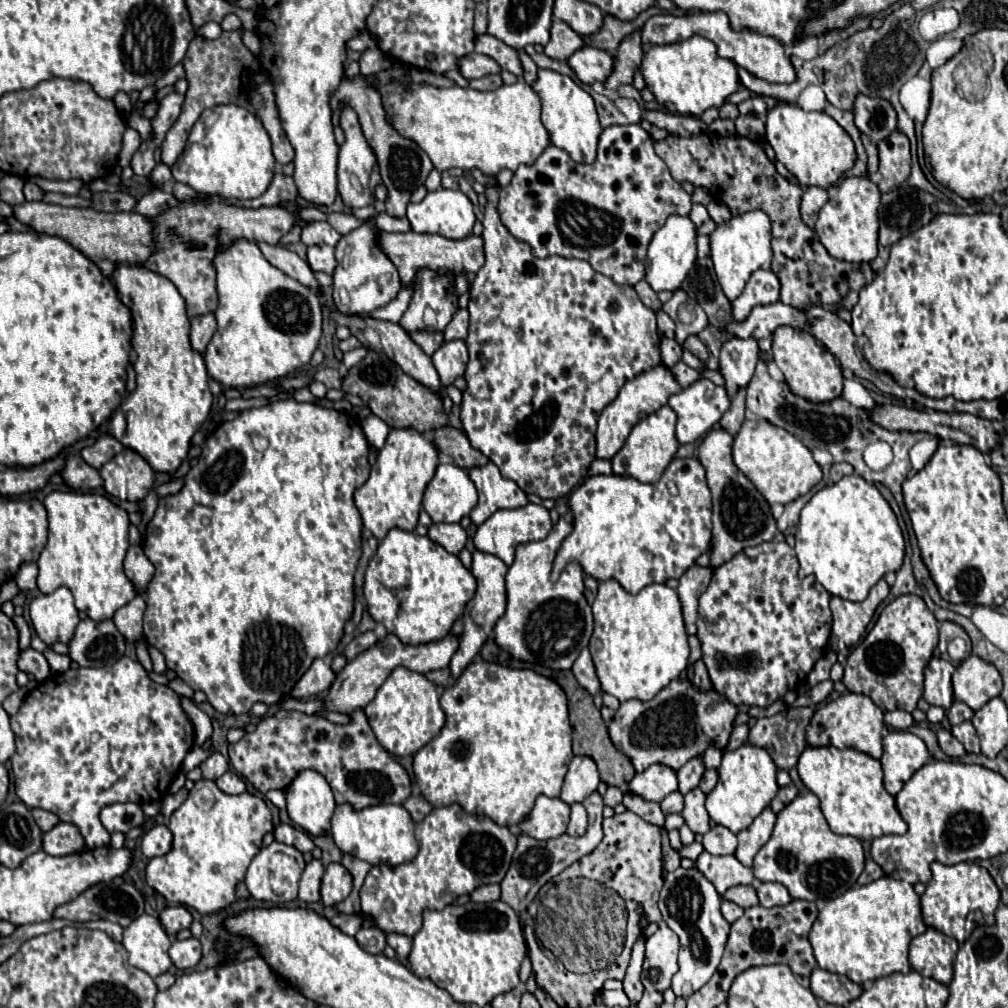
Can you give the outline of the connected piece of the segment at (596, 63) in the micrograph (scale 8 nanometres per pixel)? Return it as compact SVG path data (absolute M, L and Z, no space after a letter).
M583 46L575 54L569 56L567 64L577 74L577 78L583 84L593 82L605 82L613 68L613 56L609 52L603 52L593 46Z

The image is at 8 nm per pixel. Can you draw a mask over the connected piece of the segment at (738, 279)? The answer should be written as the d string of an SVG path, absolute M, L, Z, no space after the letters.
M751 210L741 216L731 218L729 222L719 224L713 234L711 234L711 260L715 264L717 280L729 300L735 300L743 288L745 282L749 280L751 272L763 268L771 268L771 222L765 212L761 210Z

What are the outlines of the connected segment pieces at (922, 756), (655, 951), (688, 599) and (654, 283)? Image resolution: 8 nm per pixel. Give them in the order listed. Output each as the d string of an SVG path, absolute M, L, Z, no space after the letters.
M891 730L883 738L883 772L885 772L885 790L891 796L903 788L903 784L923 766L929 762L929 750L925 742L903 730Z
M661 924L657 932L651 938L647 938L645 944L645 962L641 974L645 990L665 992L671 986L671 978L679 970L677 952L679 952L677 934L669 926Z
M691 566L681 578L679 578L679 600L683 606L683 618L685 618L685 628L687 634L695 634L695 620L697 620L697 600L699 596L707 590L707 584L713 576L713 568L711 566Z
M671 214L667 218L667 222L663 224L663 228L659 228L653 234L653 240L649 244L649 252L647 252L647 274L645 280L649 282L649 286L655 292L661 290L677 290L681 286L681 282L685 280L685 276L689 274L689 270L693 268L695 260L697 260L697 226L691 222L689 216L675 216Z

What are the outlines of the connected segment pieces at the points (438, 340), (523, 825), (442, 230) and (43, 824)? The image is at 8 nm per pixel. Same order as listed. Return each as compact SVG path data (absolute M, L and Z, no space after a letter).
M423 330L423 332L413 332L411 338L413 338L413 342L415 342L427 356L431 356L431 354L443 344L443 336L441 336L439 332L427 332L427 330Z
M539 796L529 818L519 822L521 834L529 834L537 840L549 840L561 836L567 828L571 808L559 798Z
M447 188L427 192L421 202L409 204L407 218L413 232L439 234L451 240L467 238L475 224L471 200L463 192Z
M33 808L33 810L31 810L31 814L33 814L35 822L39 824L39 828L41 828L43 832L51 830L51 828L59 822L59 818L57 818L55 814L51 814L51 812L47 812L47 810L41 810L41 808Z

